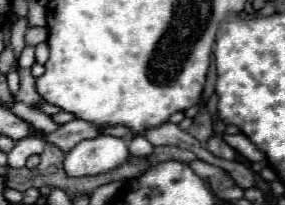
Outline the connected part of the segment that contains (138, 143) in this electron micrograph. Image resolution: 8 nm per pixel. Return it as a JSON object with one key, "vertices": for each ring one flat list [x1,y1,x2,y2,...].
{"vertices":[[137,135,137,137,133,137,131,143,129,143,129,151,131,151,133,155,137,155,137,157,145,157,145,155,149,155,149,153,153,151,153,145,151,145,145,137]]}

